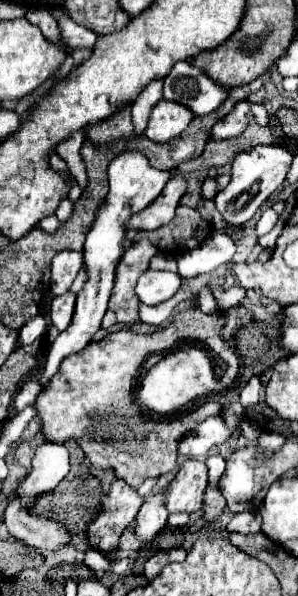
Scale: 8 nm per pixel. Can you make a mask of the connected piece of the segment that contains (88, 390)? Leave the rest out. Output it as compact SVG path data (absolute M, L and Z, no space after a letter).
M190 308L176 314L168 328L156 330L154 334L134 334L130 330L112 332L100 342L90 342L82 352L64 358L58 372L34 402L44 438L56 444L74 438L92 466L114 470L116 478L126 480L132 488L138 488L150 476L172 472L176 468L178 440L208 416L220 416L222 406L216 400L208 400L196 412L182 416L182 422L160 422L144 414L136 396L132 396L132 384L138 380L138 370L150 354L188 340L200 340L202 346L210 348L216 356L236 356L220 336L222 326L224 316L220 312L204 314L198 308Z

